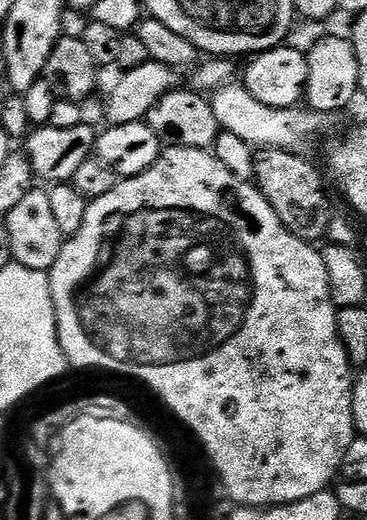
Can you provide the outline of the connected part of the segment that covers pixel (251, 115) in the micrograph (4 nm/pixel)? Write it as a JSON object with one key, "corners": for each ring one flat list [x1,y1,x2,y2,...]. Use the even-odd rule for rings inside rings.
{"corners":[[232,81,219,88,218,93,211,96,217,128,221,132,229,131,253,148,283,147,299,148,299,143,307,141,311,135,320,131,321,112,311,109,291,107,290,109,270,109,270,105,262,105,262,101,250,97,250,93,239,82]]}

